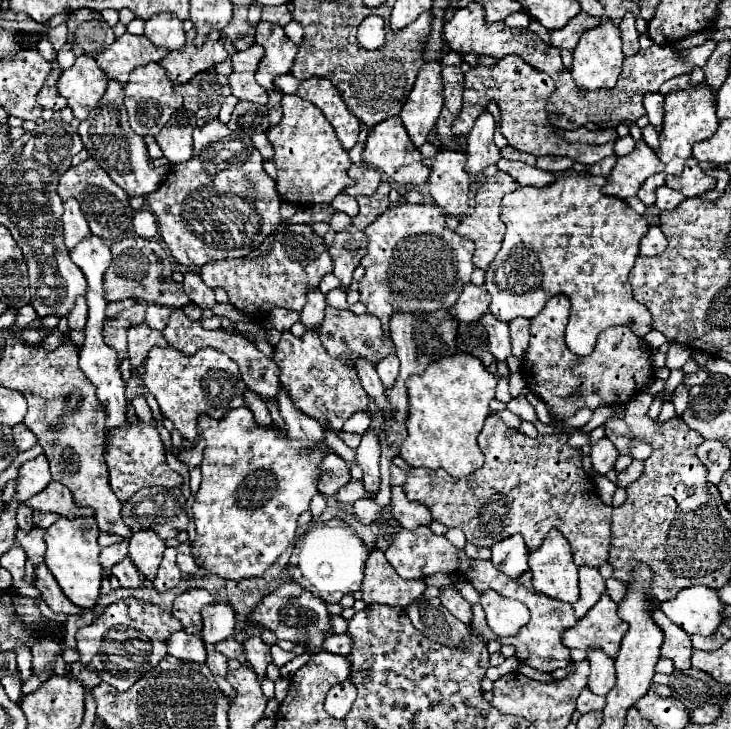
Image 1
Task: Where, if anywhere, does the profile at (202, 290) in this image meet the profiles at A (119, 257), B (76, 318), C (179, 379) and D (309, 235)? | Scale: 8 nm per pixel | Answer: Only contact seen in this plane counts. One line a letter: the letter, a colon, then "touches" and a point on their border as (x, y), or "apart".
A: touches (186, 293)
B: apart
C: apart
D: touches (205, 282)

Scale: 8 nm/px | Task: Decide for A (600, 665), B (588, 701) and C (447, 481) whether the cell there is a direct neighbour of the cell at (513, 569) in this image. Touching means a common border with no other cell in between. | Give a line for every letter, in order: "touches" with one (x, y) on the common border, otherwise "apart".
A: apart
B: apart
C: touches (514, 534)

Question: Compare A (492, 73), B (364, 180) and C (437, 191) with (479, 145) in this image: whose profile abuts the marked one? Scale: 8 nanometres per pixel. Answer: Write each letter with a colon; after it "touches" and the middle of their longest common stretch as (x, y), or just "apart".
A: touches (474, 121)
B: apart
C: touches (465, 163)

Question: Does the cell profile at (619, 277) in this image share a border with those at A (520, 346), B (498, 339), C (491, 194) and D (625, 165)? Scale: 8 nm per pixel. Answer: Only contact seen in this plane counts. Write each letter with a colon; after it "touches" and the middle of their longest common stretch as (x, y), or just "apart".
A: touches (518, 317)
B: touches (497, 318)
C: touches (503, 223)
D: touches (609, 194)

